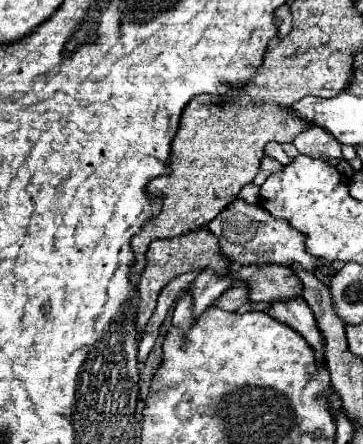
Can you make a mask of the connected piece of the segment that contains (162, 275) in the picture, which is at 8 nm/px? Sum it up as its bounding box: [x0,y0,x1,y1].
[136,227,230,331]

